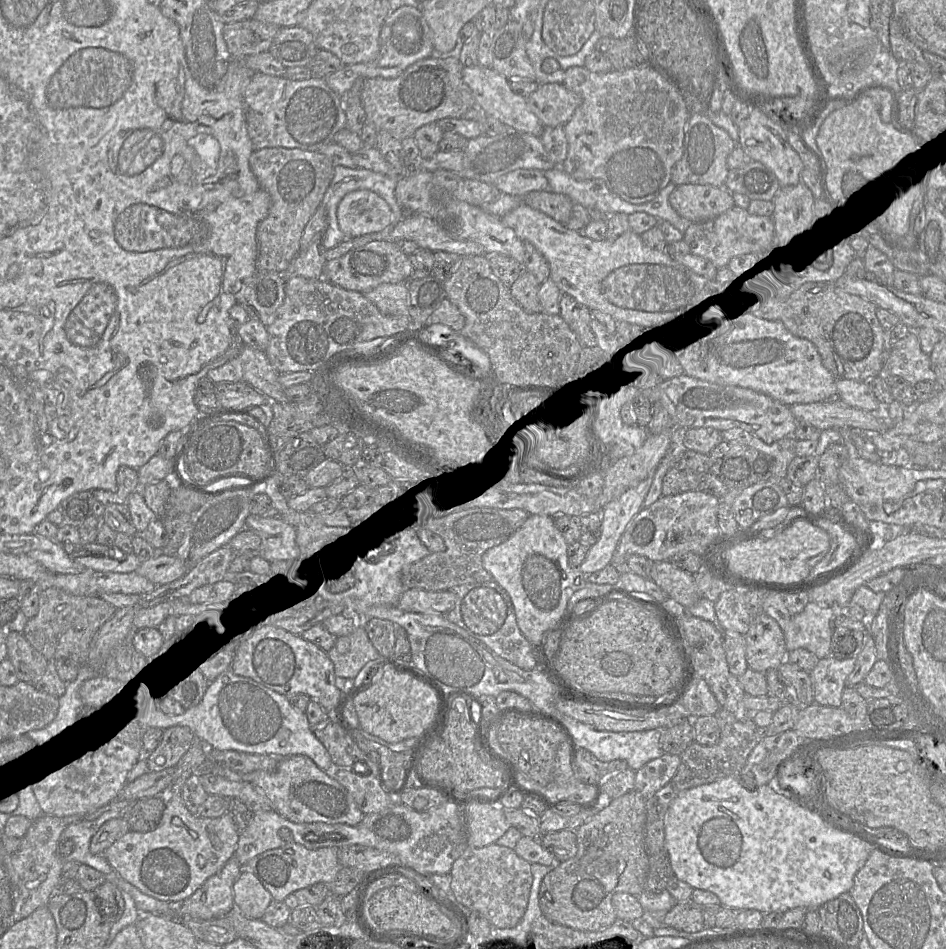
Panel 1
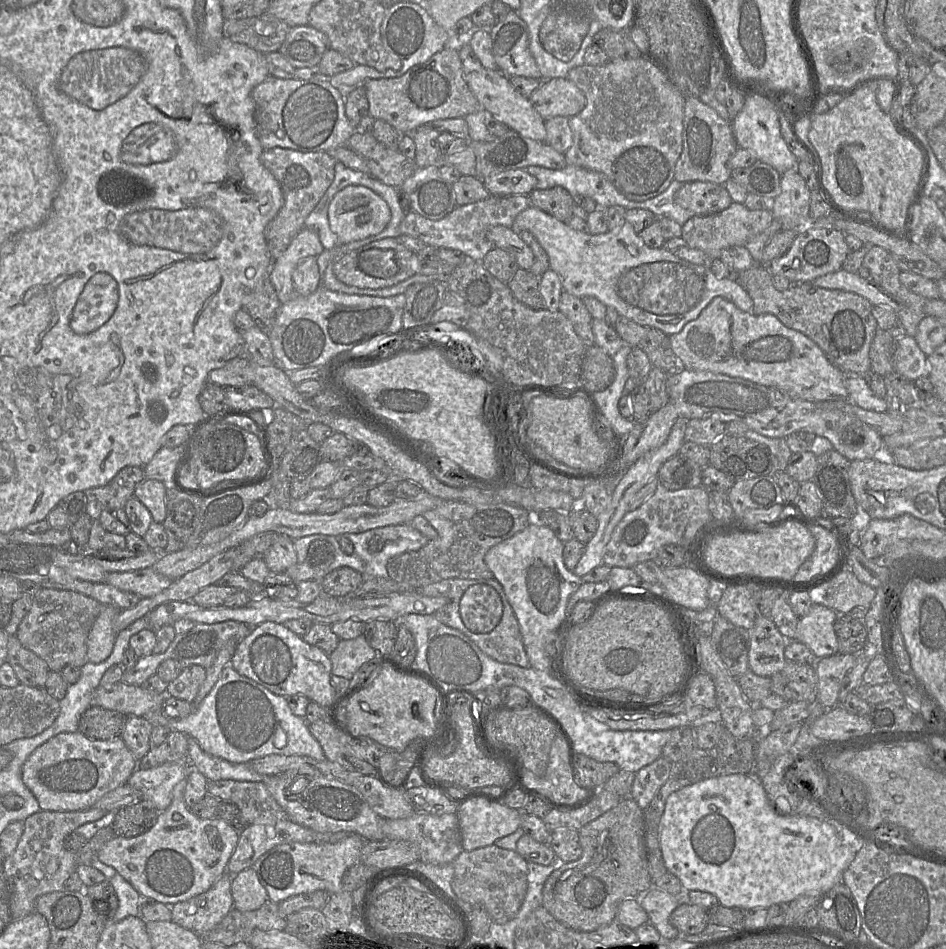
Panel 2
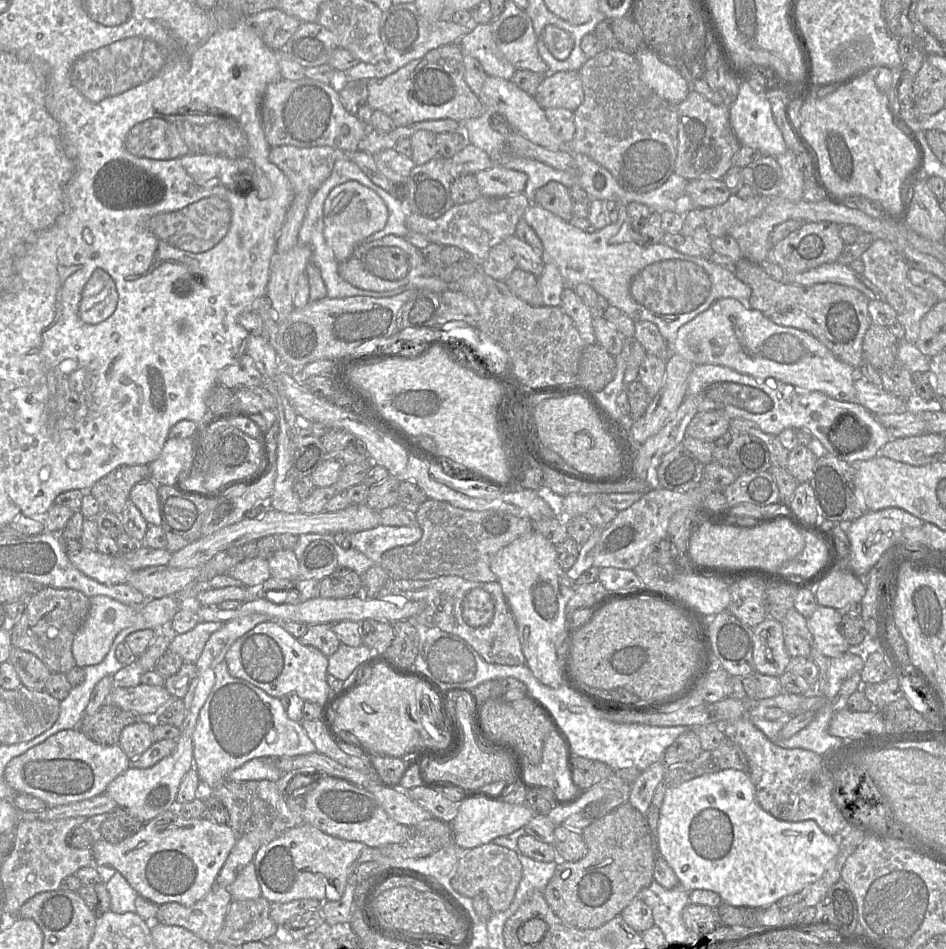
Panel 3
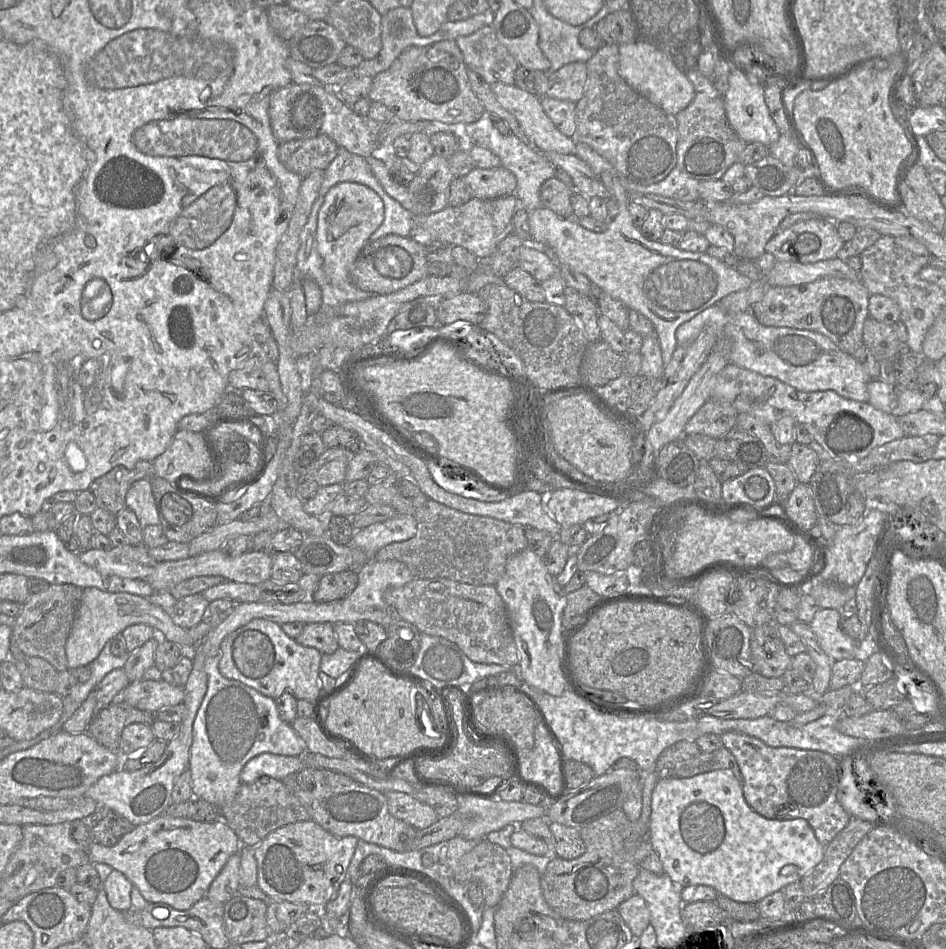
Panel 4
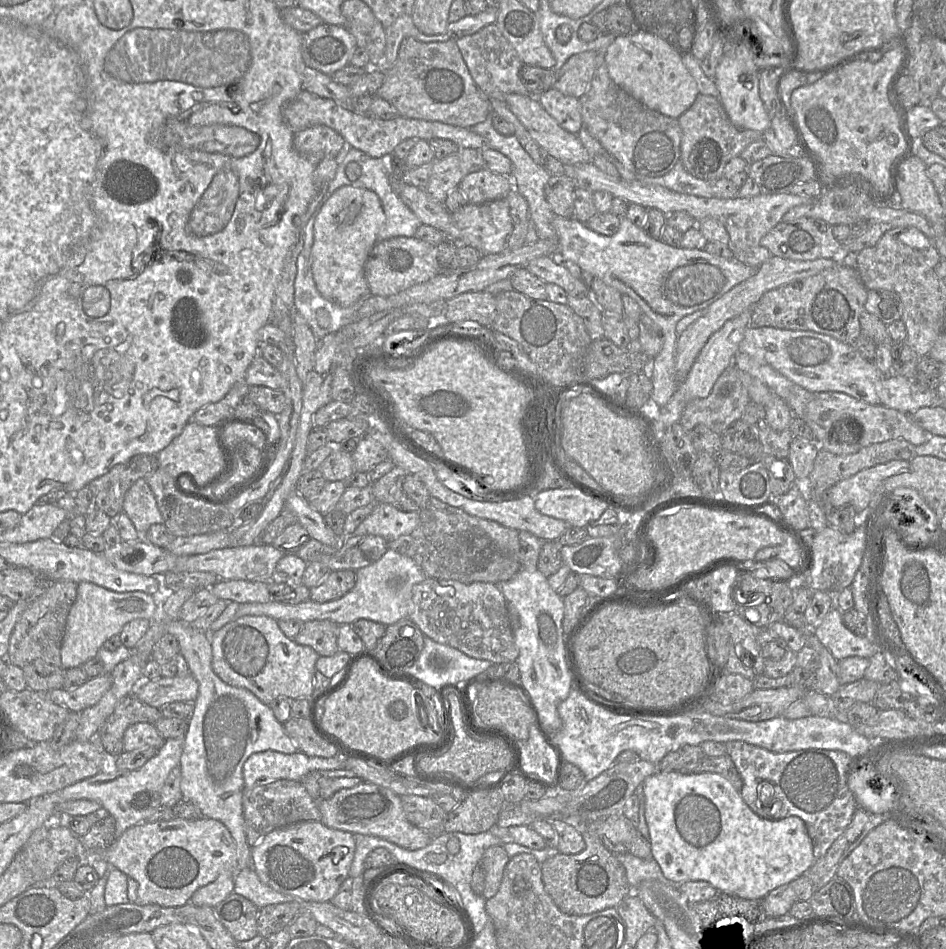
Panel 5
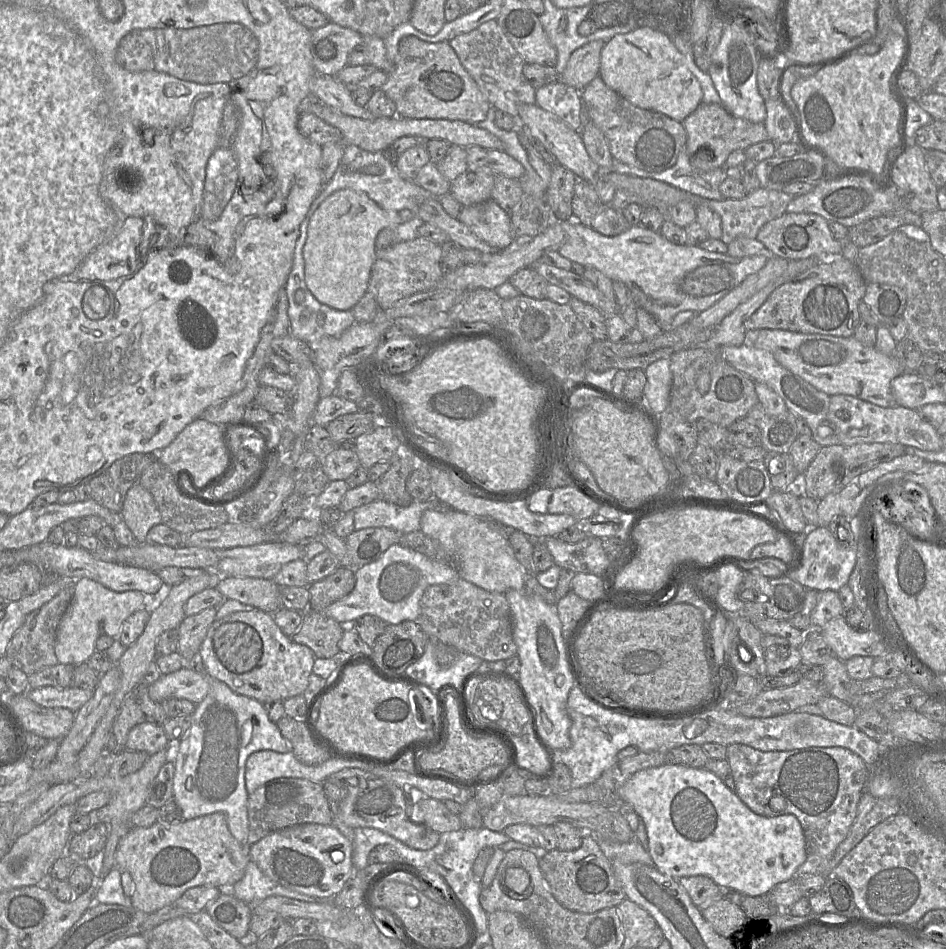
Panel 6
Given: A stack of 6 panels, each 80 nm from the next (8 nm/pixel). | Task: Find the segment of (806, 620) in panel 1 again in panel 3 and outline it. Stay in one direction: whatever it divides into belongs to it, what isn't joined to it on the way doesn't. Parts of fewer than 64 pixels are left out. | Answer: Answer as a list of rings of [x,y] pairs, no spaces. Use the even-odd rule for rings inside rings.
[[[818,605],[807,618],[807,626],[813,636],[814,647],[829,659],[848,652],[850,646],[839,632],[842,613],[834,608]]]

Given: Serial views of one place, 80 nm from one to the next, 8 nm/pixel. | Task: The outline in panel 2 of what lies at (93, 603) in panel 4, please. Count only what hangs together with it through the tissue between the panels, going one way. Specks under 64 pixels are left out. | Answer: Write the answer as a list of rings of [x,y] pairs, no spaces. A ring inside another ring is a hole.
[[[102,605],[101,611],[93,623],[87,638],[87,659],[92,663],[100,663],[111,654],[116,636],[113,621],[119,609],[110,605]]]

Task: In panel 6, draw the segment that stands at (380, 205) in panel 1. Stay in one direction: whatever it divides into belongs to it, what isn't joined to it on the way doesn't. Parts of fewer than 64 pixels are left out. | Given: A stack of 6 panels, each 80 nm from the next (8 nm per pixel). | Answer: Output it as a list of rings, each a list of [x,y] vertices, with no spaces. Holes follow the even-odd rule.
[[[341,189],[329,195],[313,213],[303,247],[304,280],[312,295],[335,310],[351,310],[365,294],[376,255],[376,238],[385,229],[409,221],[412,212],[382,209],[365,192]]]

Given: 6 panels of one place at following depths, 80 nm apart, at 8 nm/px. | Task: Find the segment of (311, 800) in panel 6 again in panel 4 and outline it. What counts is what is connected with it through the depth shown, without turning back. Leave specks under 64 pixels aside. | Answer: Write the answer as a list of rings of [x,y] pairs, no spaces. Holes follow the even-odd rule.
[[[262,776],[251,784],[241,784],[233,802],[222,809],[222,817],[236,833],[242,846],[256,847],[270,832],[300,821],[312,820],[301,802],[287,790],[282,781]]]

